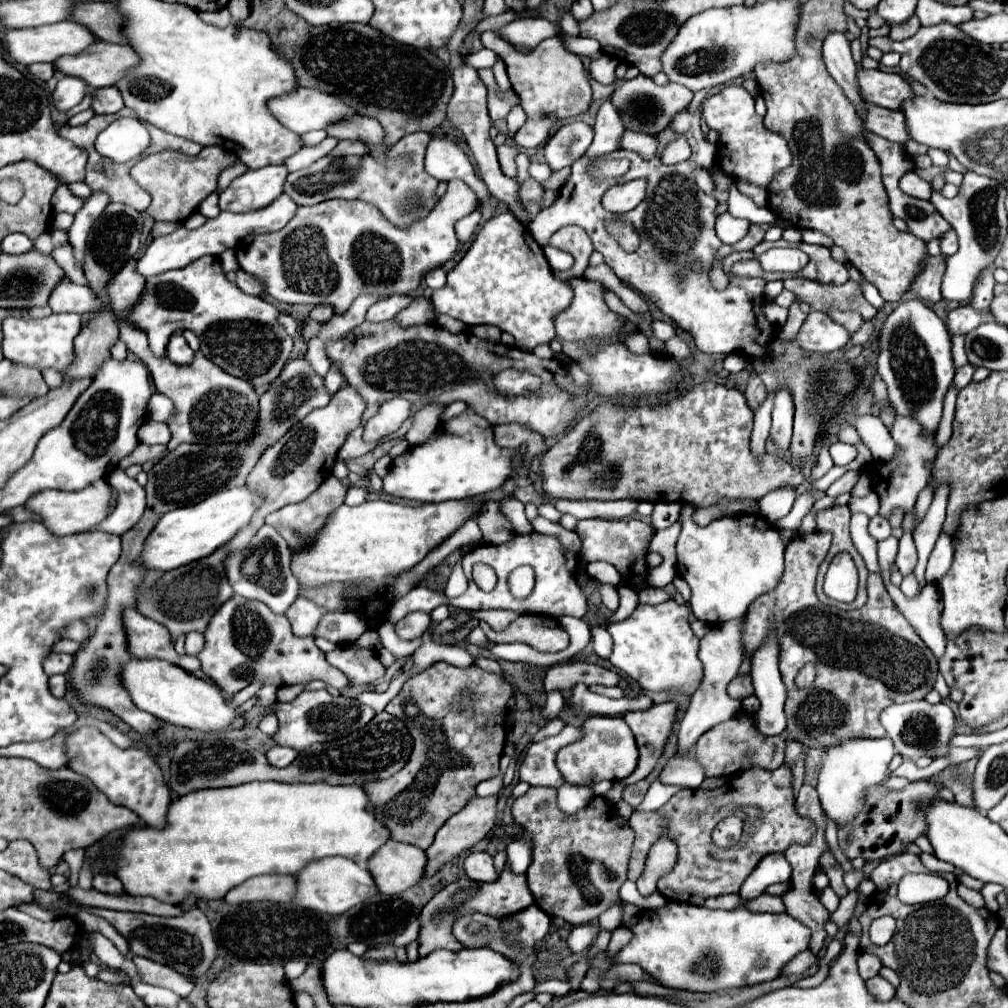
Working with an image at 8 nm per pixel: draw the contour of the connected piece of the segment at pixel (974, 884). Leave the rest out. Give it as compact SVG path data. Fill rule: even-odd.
M955 869L954 874L959 882L969 888L981 891L984 886L982 881L972 878L968 874L962 872L960 869Z

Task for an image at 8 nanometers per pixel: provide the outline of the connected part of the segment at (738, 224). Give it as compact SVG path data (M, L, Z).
M722 213L716 219L716 233L718 233L720 241L728 243L728 245L738 243L748 233L748 227L750 227L750 223L746 219L736 219L730 213Z

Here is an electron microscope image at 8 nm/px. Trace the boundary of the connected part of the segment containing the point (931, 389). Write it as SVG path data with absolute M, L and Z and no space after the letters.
M902 301L884 321L880 333L878 373L888 385L888 399L896 413L916 417L926 431L936 431L942 417L942 399L954 377L950 335L942 319L922 301Z

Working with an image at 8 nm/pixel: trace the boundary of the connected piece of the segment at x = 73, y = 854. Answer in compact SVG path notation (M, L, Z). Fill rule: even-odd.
M74 849L63 855L63 860L69 865L70 875L68 878L71 887L75 887L78 883L79 871L83 865L85 849Z

